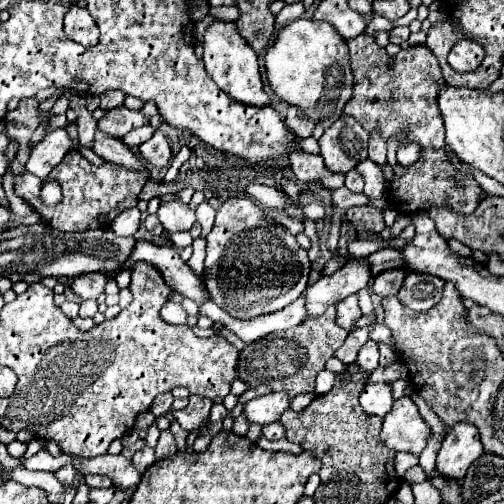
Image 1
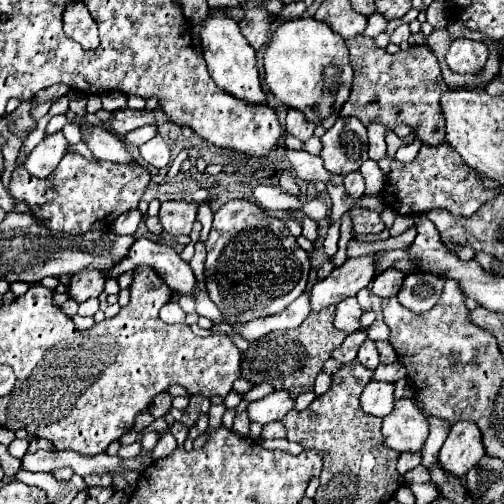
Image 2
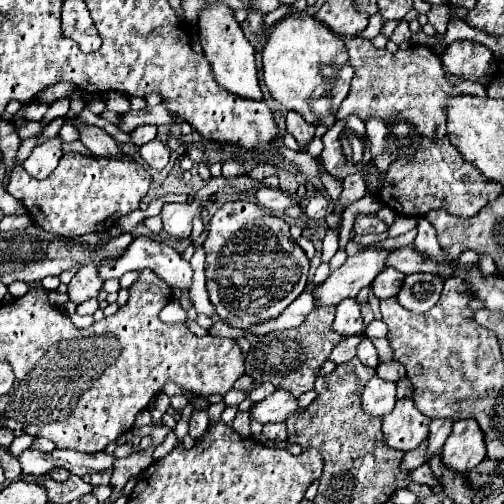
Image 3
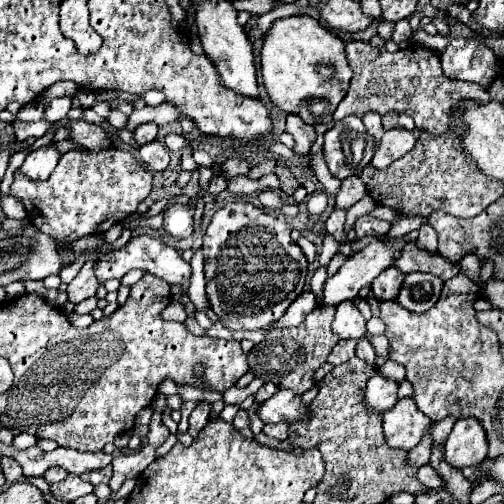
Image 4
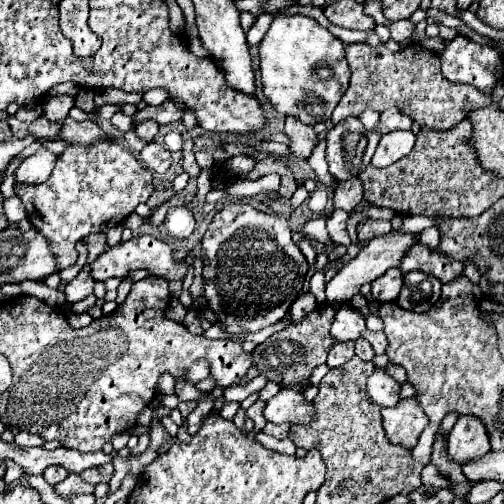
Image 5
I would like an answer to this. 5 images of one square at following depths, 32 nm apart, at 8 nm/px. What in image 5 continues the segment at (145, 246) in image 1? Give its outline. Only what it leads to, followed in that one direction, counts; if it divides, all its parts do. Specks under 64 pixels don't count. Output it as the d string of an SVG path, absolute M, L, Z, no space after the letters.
M138 236L138 238L132 238L132 240L116 246L116 248L106 248L90 264L90 272L92 272L94 280L106 280L106 278L112 278L112 276L124 278L130 270L138 270L138 268L148 268L154 276L162 276L166 280L182 278L188 272L188 266L184 262L176 262L174 260L172 248L168 244L164 244L162 240L156 240L154 236Z

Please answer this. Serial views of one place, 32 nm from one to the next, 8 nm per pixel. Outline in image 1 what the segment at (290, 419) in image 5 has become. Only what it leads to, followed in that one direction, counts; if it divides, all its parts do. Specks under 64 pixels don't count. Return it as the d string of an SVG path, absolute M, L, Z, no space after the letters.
M270 392L266 396L254 398L246 404L244 412L248 422L258 422L258 424L268 424L280 420L280 416L290 408L290 396L286 392Z

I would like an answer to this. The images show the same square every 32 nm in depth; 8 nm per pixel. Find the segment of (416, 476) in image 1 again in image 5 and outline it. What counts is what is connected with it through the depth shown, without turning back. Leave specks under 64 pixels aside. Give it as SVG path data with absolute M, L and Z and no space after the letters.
M428 464L428 466L422 470L422 482L424 482L424 484L434 484L434 486L450 486L448 478L446 478L446 476L440 476L440 472L436 472L434 464Z

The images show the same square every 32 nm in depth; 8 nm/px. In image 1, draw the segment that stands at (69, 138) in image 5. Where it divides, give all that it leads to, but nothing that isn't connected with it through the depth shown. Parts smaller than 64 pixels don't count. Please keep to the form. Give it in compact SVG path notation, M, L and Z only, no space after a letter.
M96 130L94 134L94 142L92 142L92 150L104 158L106 162L114 162L114 164L120 164L120 166L126 166L130 170L142 170L142 162L130 152L130 148L122 142L122 140L116 140L114 136L104 136L104 132Z

